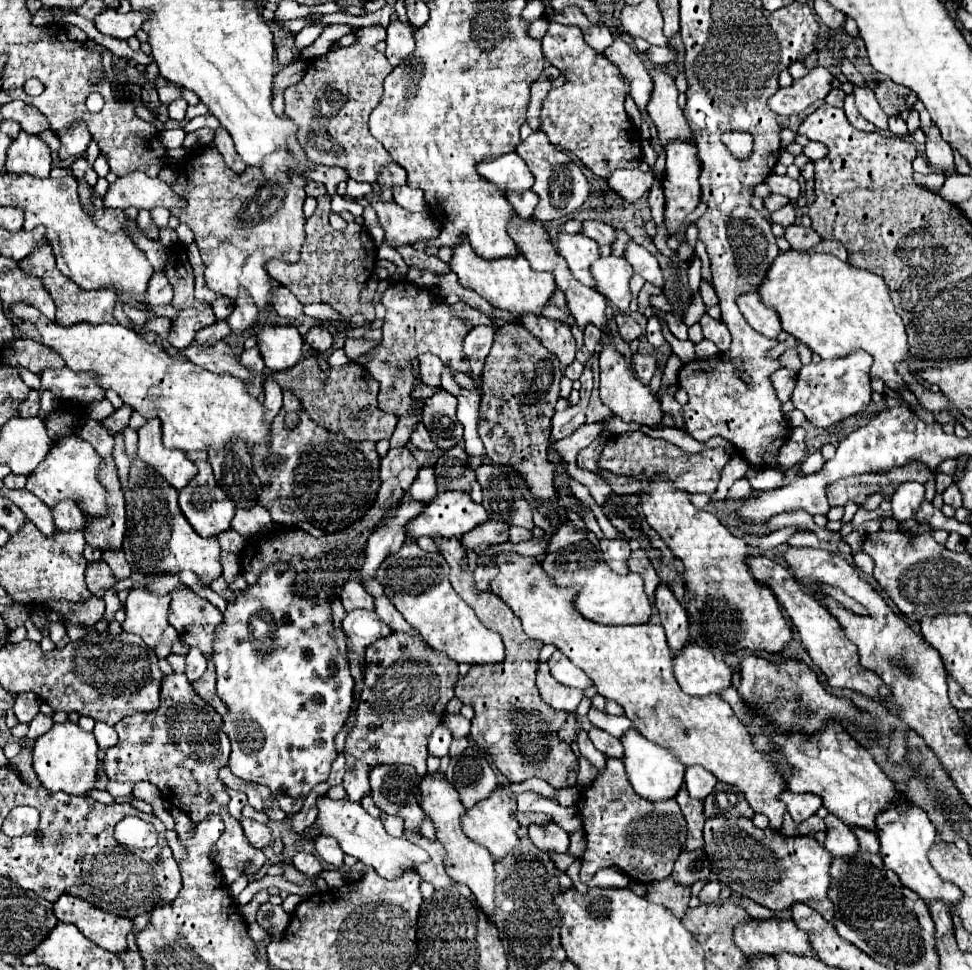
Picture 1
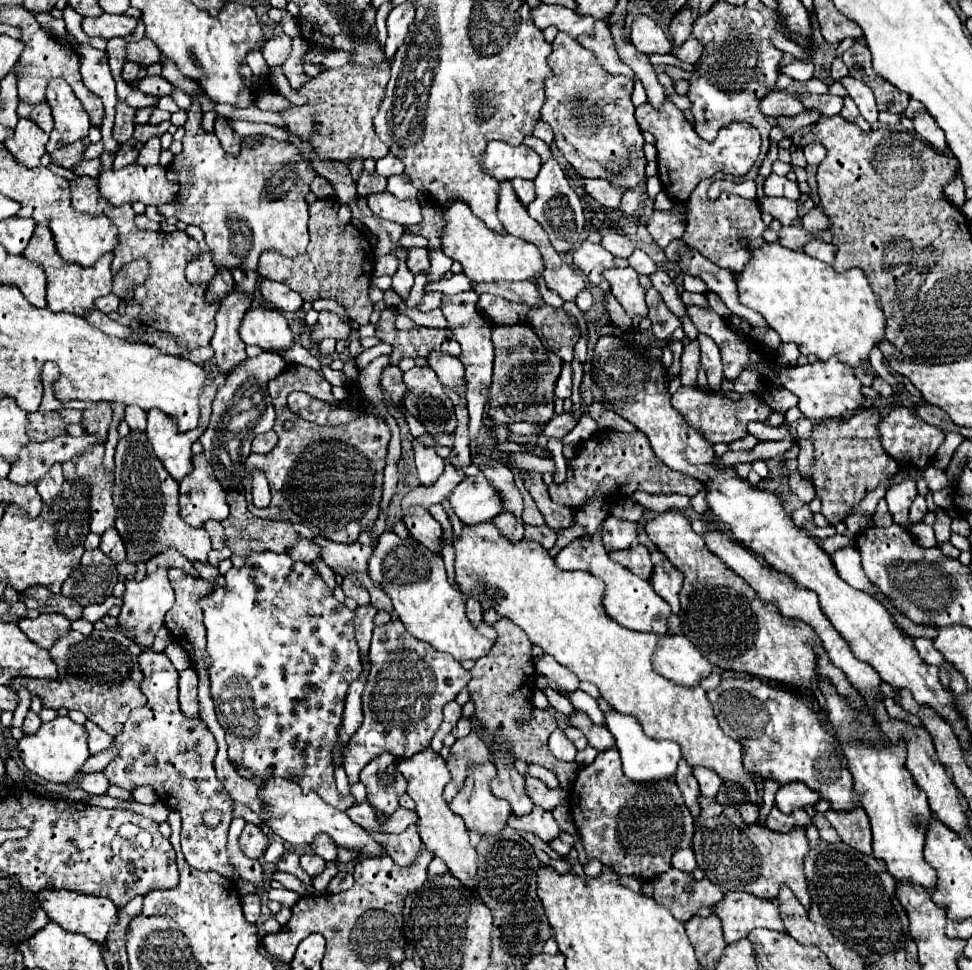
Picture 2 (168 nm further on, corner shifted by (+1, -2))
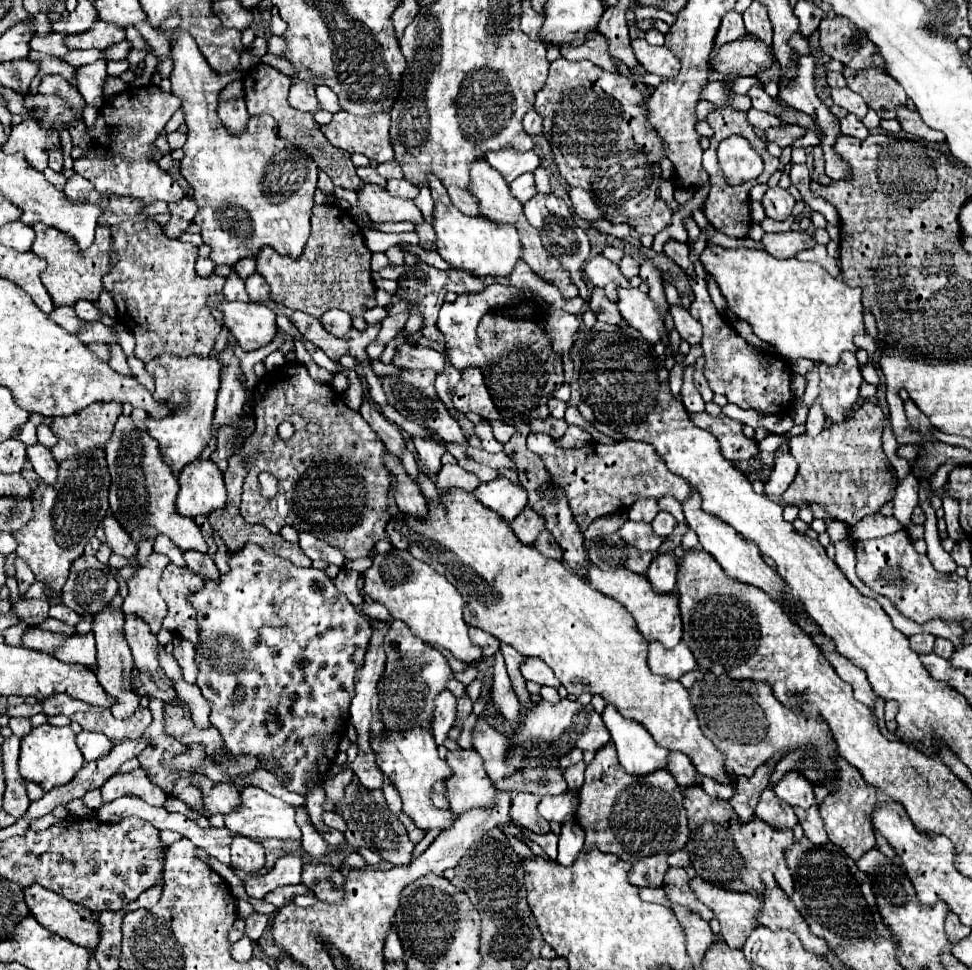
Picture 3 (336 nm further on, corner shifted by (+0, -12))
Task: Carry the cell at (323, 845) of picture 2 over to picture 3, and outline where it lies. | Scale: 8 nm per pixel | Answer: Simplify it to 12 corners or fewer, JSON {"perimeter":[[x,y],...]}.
{"perimeter":[[302,822],[302,850],[314,860],[330,852],[326,840]]}

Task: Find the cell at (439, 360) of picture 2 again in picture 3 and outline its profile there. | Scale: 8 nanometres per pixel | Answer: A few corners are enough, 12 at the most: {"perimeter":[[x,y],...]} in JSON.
{"perimeter":[[408,344],[394,366],[444,372],[444,356],[432,348]]}

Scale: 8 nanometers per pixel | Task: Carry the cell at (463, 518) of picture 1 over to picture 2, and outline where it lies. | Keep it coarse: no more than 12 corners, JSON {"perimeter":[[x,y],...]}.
{"perimeter":[[479,472],[449,496],[463,524],[503,512],[499,492]]}

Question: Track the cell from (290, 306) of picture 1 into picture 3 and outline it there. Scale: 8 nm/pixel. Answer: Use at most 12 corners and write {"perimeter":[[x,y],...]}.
{"perimeter":[[254,272],[246,280],[252,302],[270,302],[270,286]]}

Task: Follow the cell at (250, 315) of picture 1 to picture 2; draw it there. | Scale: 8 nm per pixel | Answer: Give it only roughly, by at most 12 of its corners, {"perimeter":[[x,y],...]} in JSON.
{"perimeter":[[233,270],[233,280],[247,294],[257,286],[257,272]]}

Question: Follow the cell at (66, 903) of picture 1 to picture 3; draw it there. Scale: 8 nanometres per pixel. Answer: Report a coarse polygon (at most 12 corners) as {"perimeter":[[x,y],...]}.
{"perimeter":[[38,884],[24,890],[42,926],[98,946],[102,924],[88,908]]}

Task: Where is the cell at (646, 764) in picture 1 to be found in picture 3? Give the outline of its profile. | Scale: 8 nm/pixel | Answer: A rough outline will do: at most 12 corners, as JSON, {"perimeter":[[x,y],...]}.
{"perimeter":[[606,706],[602,720],[630,776],[668,768],[644,726]]}

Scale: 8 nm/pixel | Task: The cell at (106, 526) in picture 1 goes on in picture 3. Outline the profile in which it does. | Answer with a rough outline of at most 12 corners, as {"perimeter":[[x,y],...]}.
{"perimeter":[[122,404],[54,418],[54,460],[104,450]]}

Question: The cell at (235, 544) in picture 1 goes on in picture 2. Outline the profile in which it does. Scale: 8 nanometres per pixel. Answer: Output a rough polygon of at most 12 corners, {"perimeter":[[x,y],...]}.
{"perimeter":[[215,520],[205,524],[211,536],[213,550],[225,546],[223,526]]}

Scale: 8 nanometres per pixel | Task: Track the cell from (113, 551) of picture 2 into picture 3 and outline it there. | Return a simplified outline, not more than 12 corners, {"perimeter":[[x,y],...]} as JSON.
{"perimeter":[[106,516],[106,542],[114,554],[136,556],[130,536]]}

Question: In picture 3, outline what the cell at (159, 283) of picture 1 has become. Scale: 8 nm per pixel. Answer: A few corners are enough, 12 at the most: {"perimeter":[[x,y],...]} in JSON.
{"perimeter":[[78,302],[74,310],[86,322],[96,322],[102,312],[92,302]]}

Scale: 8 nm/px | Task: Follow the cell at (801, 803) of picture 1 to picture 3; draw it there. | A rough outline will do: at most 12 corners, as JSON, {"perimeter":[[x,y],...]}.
{"perimeter":[[788,772],[774,788],[776,796],[800,808],[816,804],[802,774]]}

